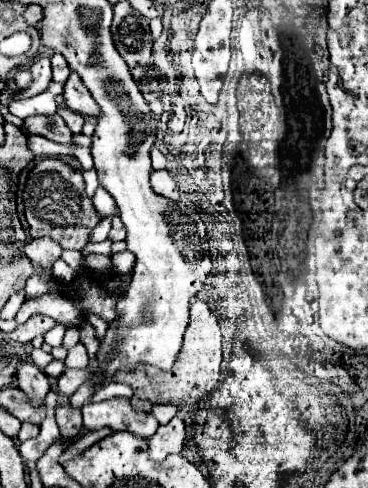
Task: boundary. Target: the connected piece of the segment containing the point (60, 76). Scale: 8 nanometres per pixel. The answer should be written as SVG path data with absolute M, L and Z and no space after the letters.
M55 53L55 55L51 57L51 63L53 63L53 81L65 83L65 79L67 79L69 73L71 73L71 69L69 69L67 63L65 63L65 57Z

